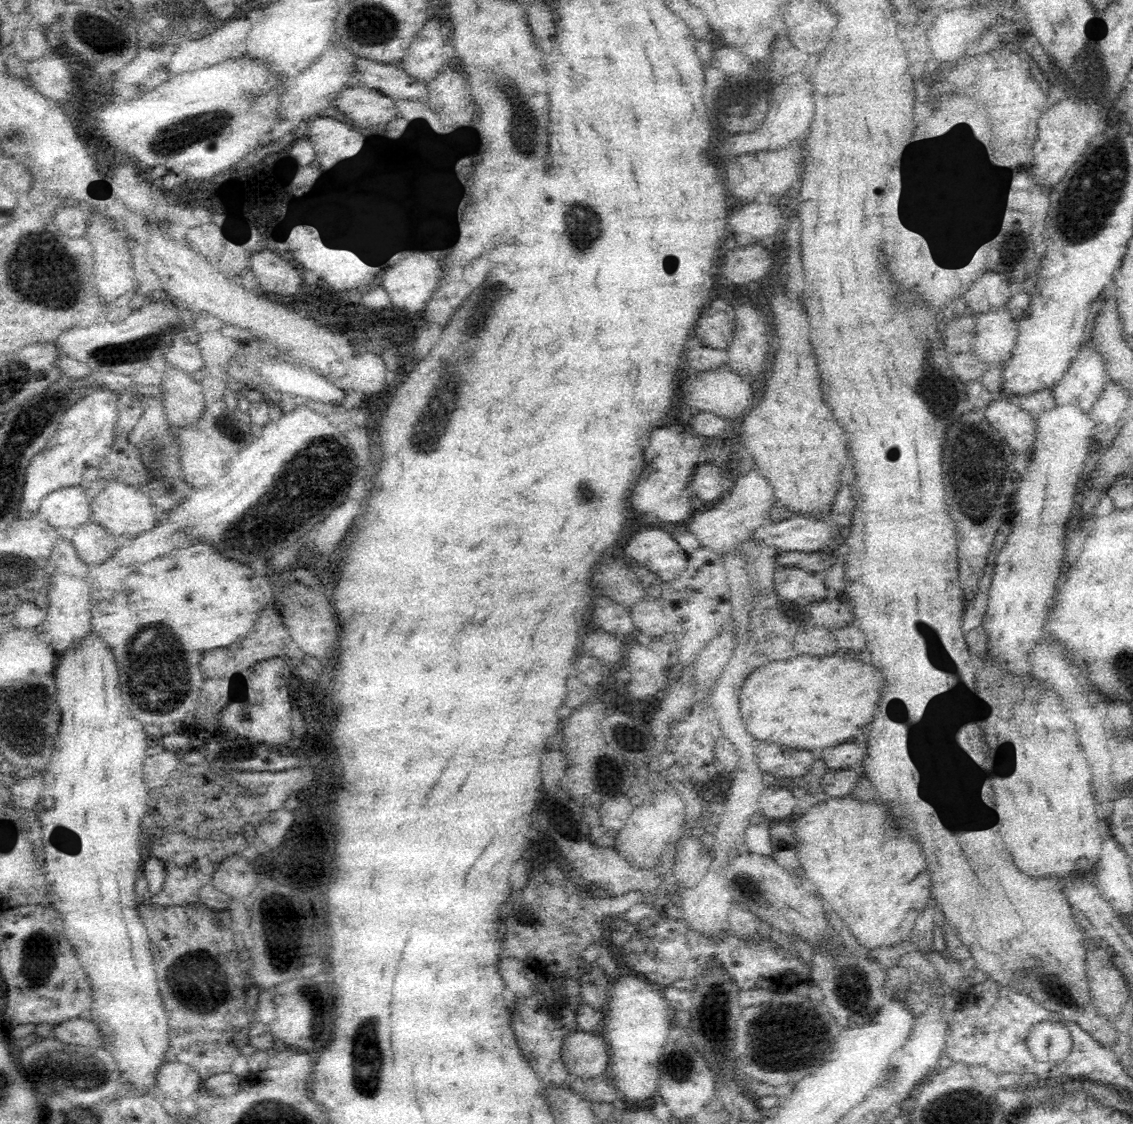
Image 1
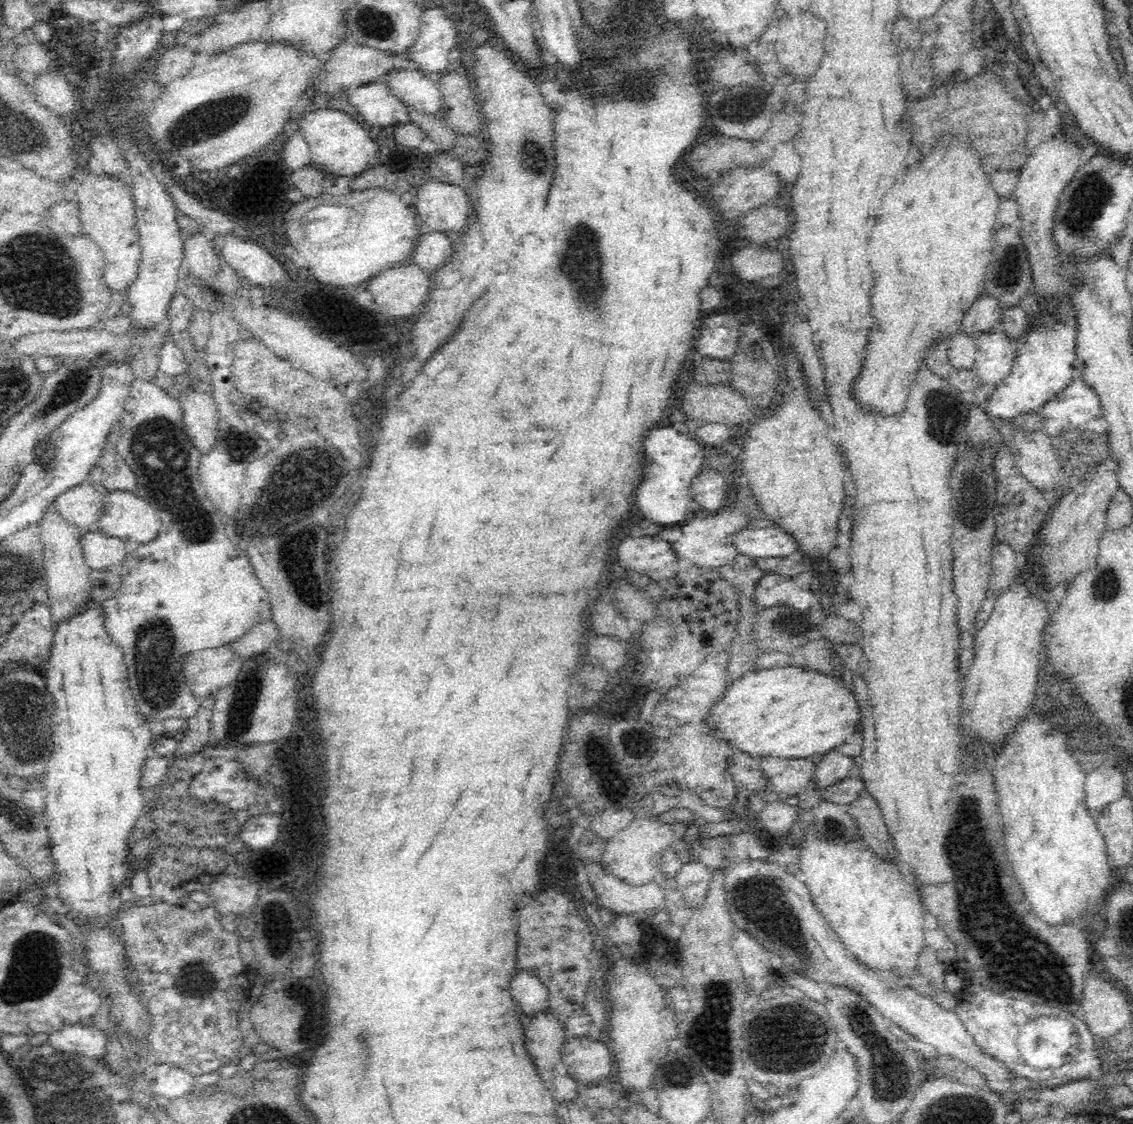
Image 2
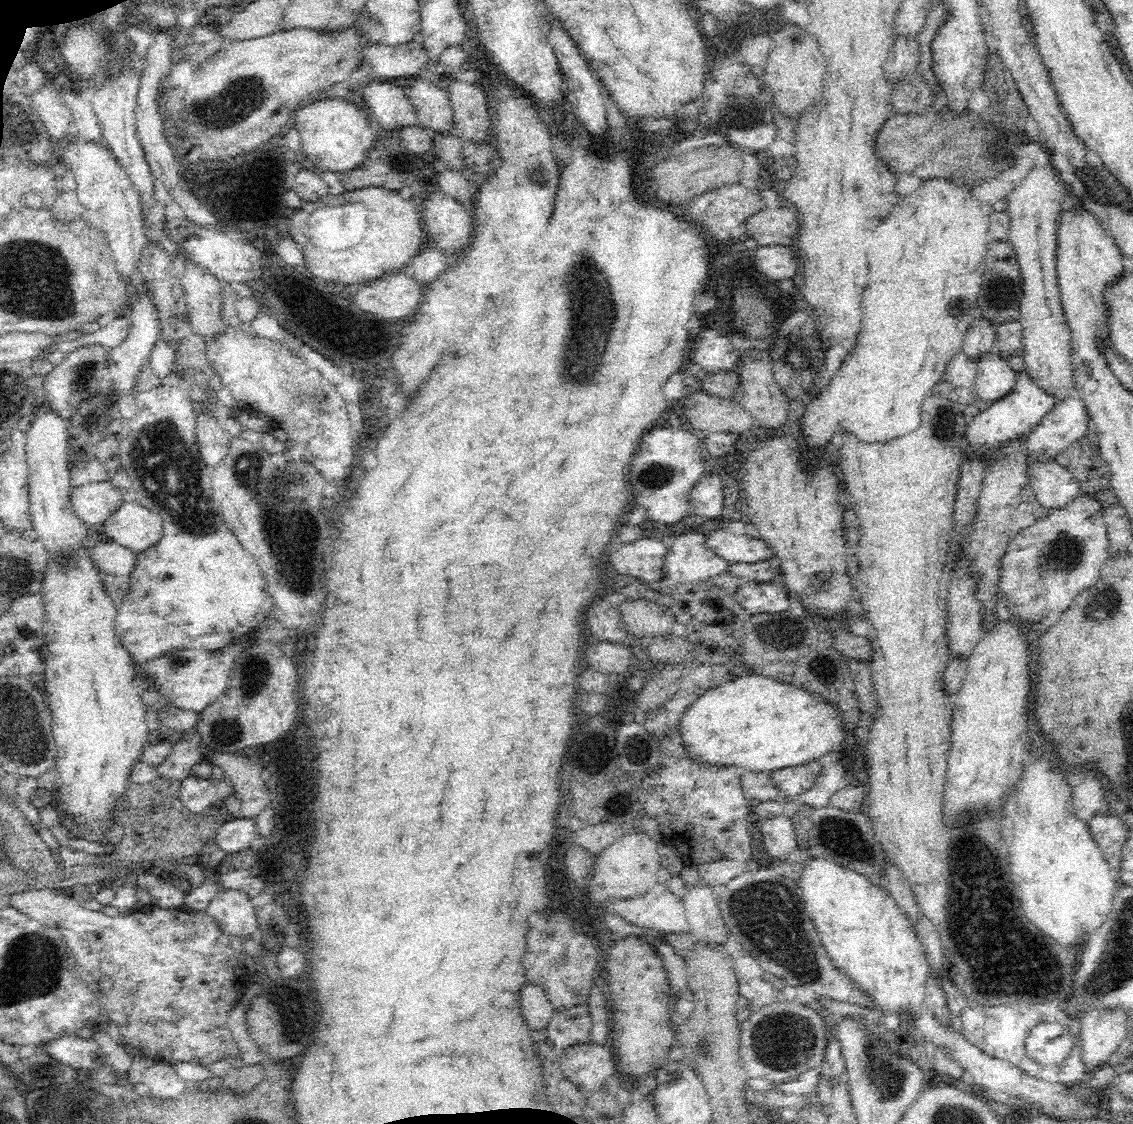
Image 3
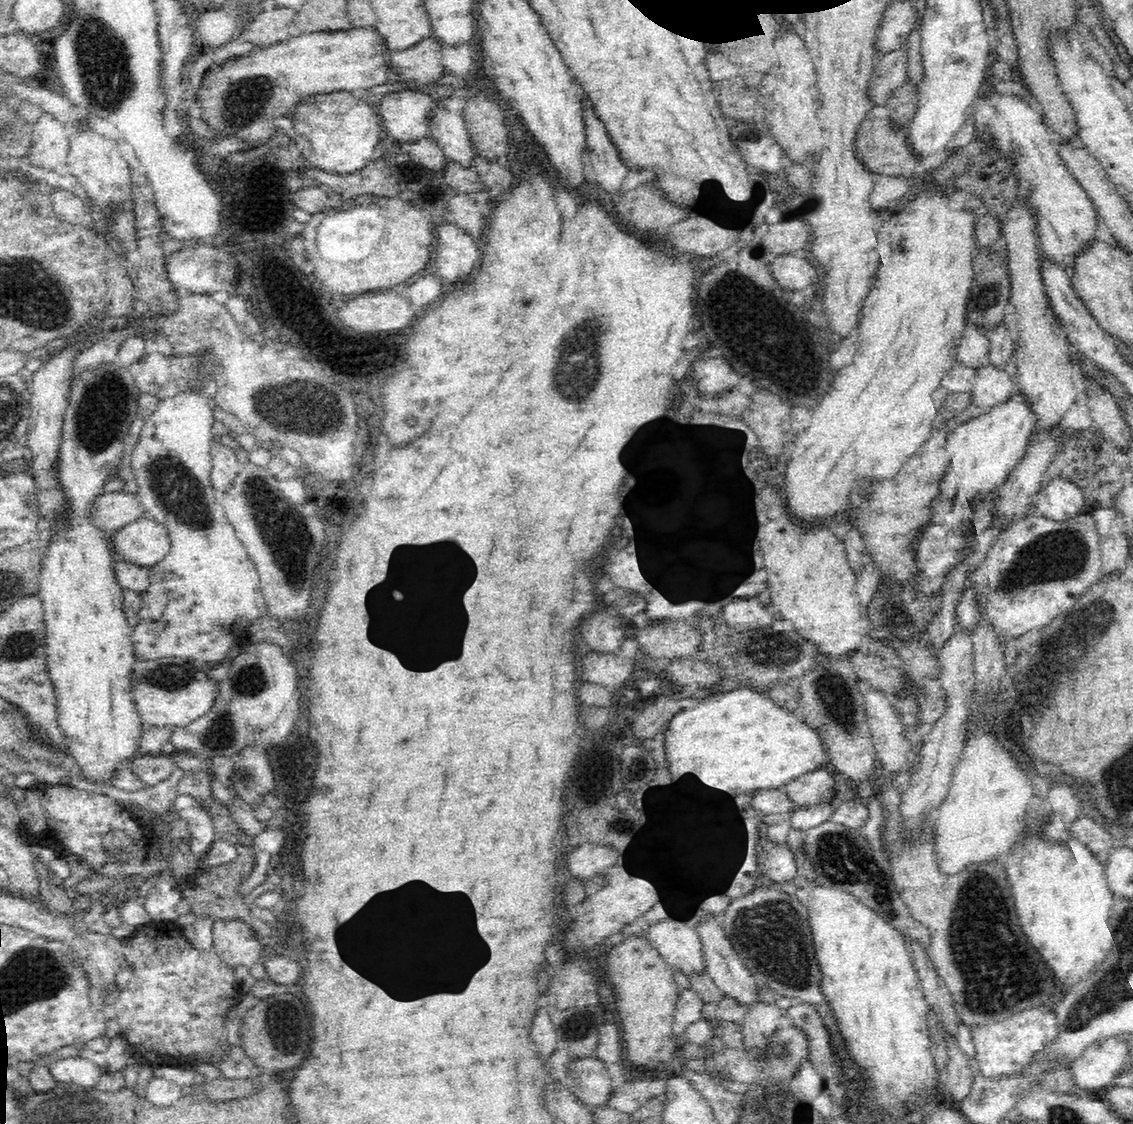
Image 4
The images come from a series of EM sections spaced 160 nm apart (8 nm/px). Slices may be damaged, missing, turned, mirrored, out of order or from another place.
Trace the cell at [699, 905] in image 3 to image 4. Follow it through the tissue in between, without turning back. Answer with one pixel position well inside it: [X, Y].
[722, 961]

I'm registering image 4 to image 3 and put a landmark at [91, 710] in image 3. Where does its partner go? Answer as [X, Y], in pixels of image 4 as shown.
[95, 719]

